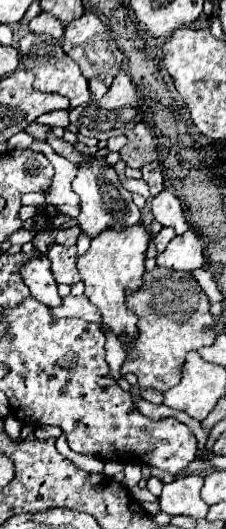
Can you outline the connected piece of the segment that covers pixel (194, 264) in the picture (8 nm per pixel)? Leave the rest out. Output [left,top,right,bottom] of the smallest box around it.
[156,230,204,270]

